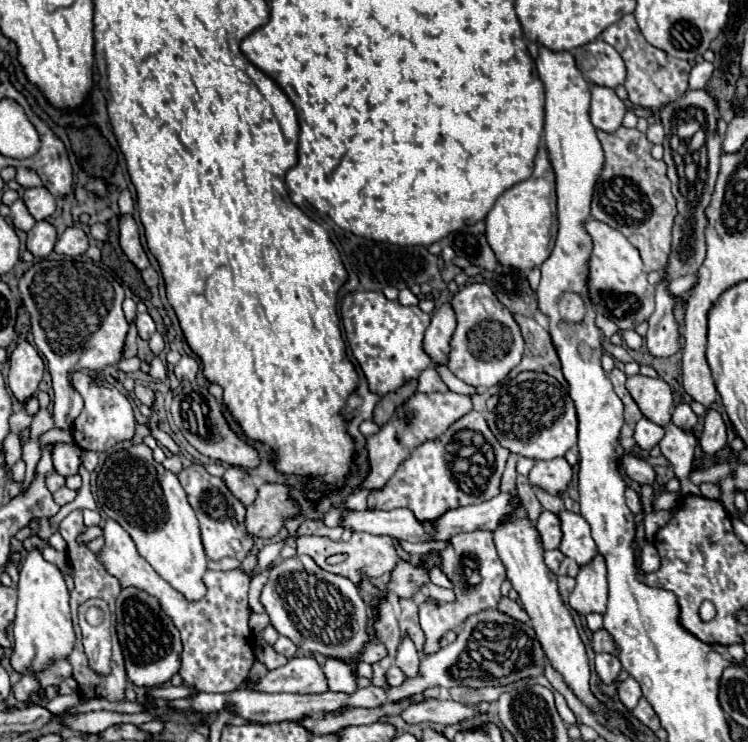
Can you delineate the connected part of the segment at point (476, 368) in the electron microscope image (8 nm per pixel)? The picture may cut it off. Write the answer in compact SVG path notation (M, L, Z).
M488 284L464 286L454 294L452 308L456 314L456 330L450 342L450 372L470 386L490 388L500 384L508 372L518 366L524 352L524 340L514 316L496 300Z

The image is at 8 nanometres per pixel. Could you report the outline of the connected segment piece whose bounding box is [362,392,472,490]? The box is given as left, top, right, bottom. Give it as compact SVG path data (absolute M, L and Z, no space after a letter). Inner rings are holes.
M416 392L410 400L406 400L396 410L392 420L386 426L382 426L378 434L368 436L366 442L368 442L368 456L370 456L372 470L366 478L366 482L362 484L362 488L370 488L370 490L382 488L416 446L424 444L426 440L436 440L438 436L442 436L448 430L450 424L454 424L458 418L462 418L470 410L472 410L472 400L466 394L456 394L456 392L422 394L422 392Z

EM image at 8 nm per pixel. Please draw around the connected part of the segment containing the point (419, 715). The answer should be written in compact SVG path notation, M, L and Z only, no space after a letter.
M426 698L420 702L410 704L402 710L402 718L408 724L420 724L420 722L438 722L438 724L458 724L468 718L474 718L476 714L486 714L490 710L490 702L480 704L460 704L454 700L442 700L442 698Z

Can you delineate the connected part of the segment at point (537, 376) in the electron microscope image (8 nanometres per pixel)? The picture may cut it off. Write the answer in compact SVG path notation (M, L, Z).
M522 372L488 398L486 422L498 442L510 452L532 460L552 460L576 446L576 410L568 404L568 390L556 378L540 372Z

